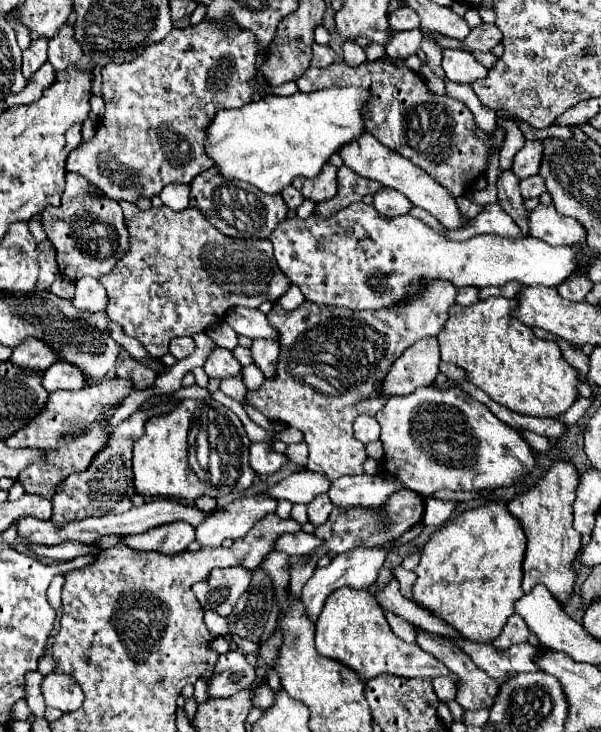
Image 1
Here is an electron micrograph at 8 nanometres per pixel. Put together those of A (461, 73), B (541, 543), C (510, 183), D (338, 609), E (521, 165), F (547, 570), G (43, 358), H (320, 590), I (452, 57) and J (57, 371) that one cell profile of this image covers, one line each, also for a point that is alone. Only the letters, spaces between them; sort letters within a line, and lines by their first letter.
A I
B F
C
D
E
G
H
J

